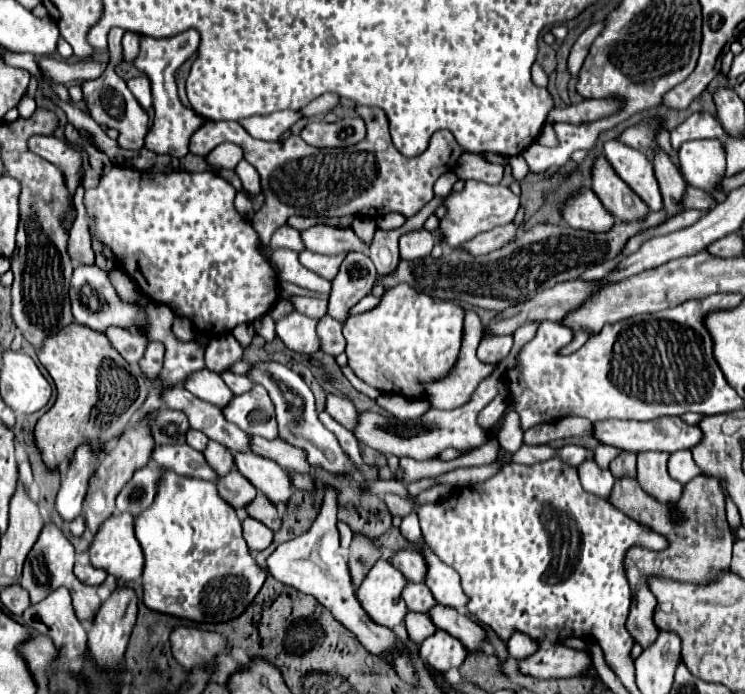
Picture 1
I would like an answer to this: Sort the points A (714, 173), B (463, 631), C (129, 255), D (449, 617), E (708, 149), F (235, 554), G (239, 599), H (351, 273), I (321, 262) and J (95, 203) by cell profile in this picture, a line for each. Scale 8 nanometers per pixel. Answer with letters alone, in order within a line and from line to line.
A E
B D
C J
F G
H
I

